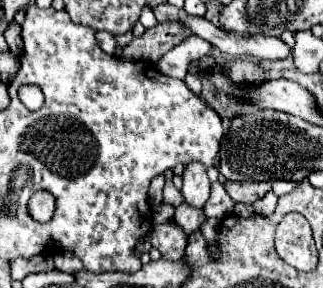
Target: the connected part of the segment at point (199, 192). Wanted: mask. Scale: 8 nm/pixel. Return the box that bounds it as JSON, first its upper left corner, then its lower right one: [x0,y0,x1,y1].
[181,162,211,208]

